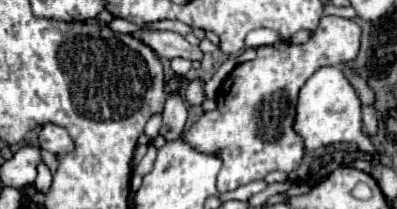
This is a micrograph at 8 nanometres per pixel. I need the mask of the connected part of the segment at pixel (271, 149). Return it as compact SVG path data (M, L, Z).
M323 16L317 32L305 44L285 48L261 46L251 62L239 64L219 90L219 108L205 112L183 138L197 150L219 150L223 168L217 176L217 190L227 192L239 186L263 180L269 172L291 172L303 158L303 142L295 138L291 122L295 118L295 98L299 88L323 66L349 64L359 54L361 28L355 20L341 16Z

